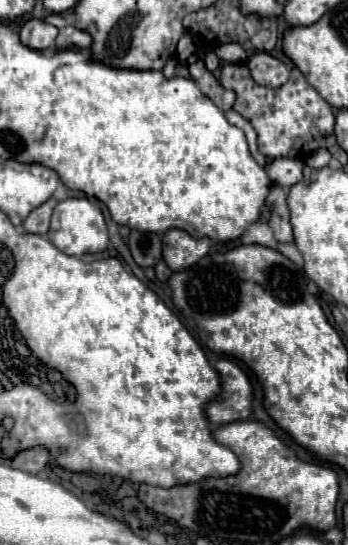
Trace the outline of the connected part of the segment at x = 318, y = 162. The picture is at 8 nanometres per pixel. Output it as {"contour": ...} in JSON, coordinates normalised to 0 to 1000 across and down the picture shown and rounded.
{"contour":[[[922,272],[922,275],[905,275],[905,279],[882,290],[882,301],[888,301],[894,308],[928,308],[928,305],[945,301],[945,294],[951,294],[945,275],[940,275],[940,272]]]}

